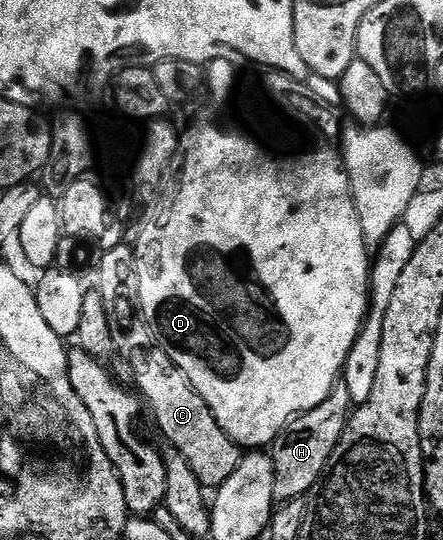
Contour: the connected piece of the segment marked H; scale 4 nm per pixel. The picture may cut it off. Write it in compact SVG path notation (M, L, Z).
M343 380L337 382L331 394L315 408L298 416L274 441L272 494L276 503L302 499L317 484L339 438L345 429L352 407L347 386Z

